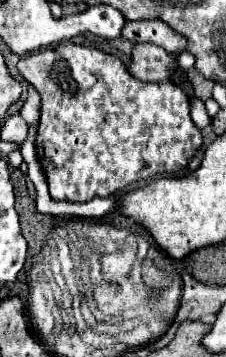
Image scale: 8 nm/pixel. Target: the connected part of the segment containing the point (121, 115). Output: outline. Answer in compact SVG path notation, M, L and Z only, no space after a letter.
M60 43L58 47L44 49L40 53L34 53L34 55L20 59L18 71L24 79L28 79L36 87L36 91L42 97L42 111L40 111L40 123L38 123L38 135L36 135L36 151L38 151L38 161L42 165L42 171L44 171L48 187L50 187L50 197L54 201L88 203L96 197L108 197L108 195L116 193L118 189L122 189L134 181L150 179L150 177L162 175L162 173L176 173L182 167L186 167L186 163L192 159L192 155L202 145L202 133L194 125L194 121L190 119L190 99L176 83L144 83L144 81L136 79L134 75L130 75L126 71L126 65L118 57L108 55L100 49L90 49L90 47L76 45L76 43Z

